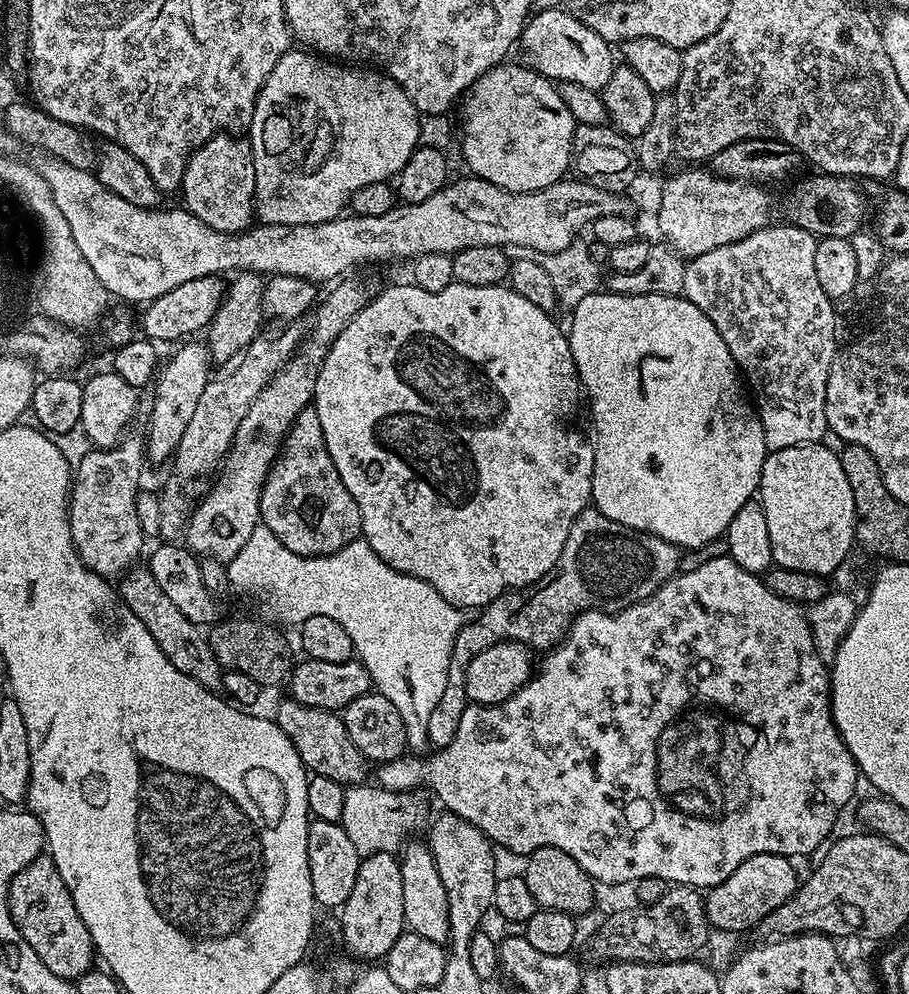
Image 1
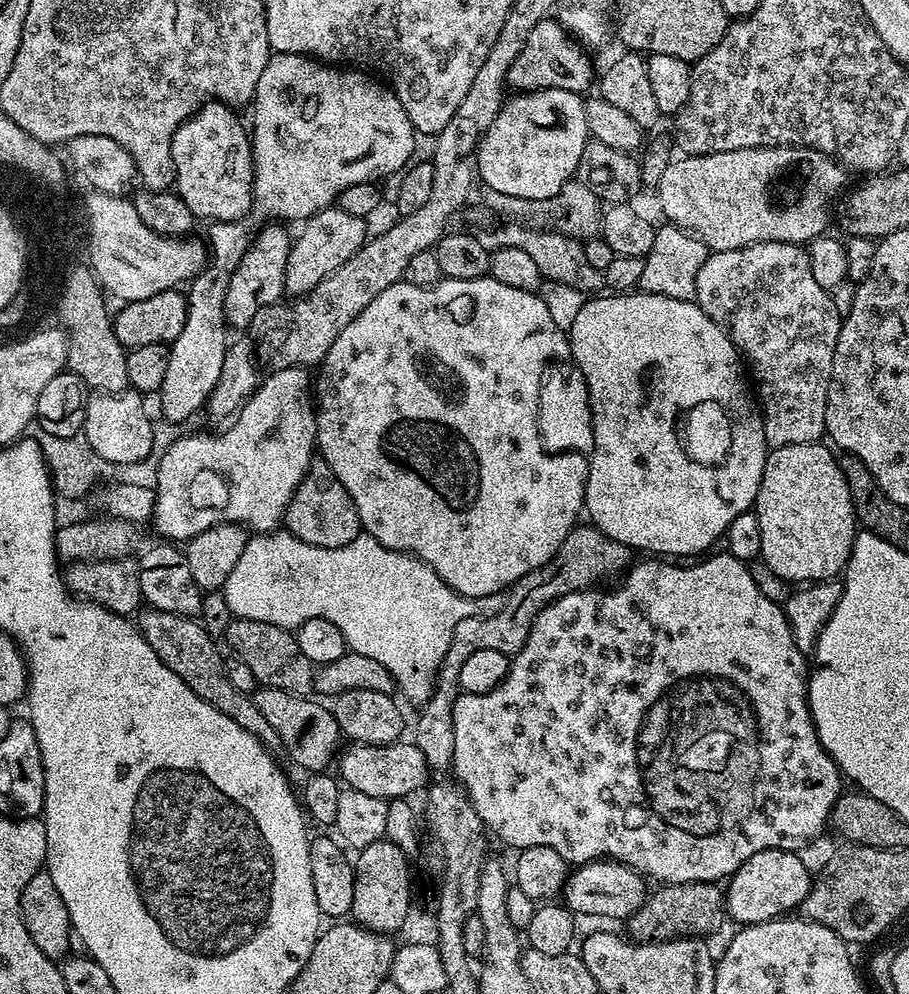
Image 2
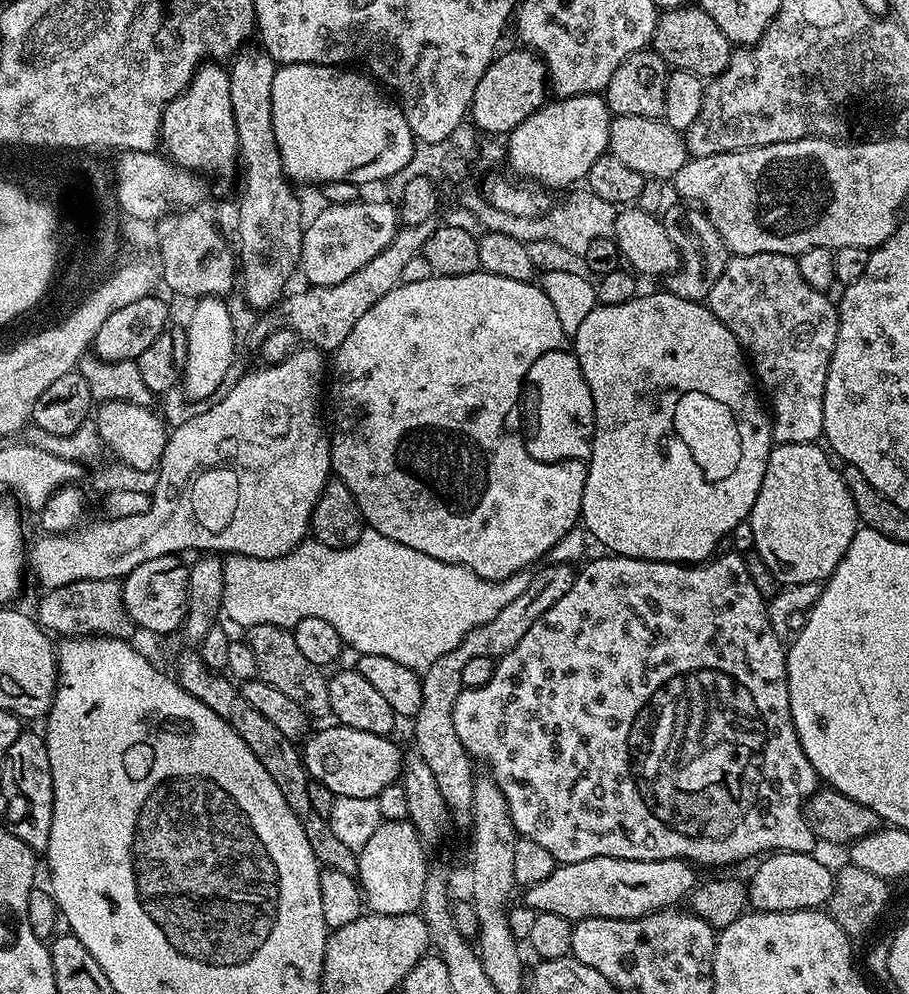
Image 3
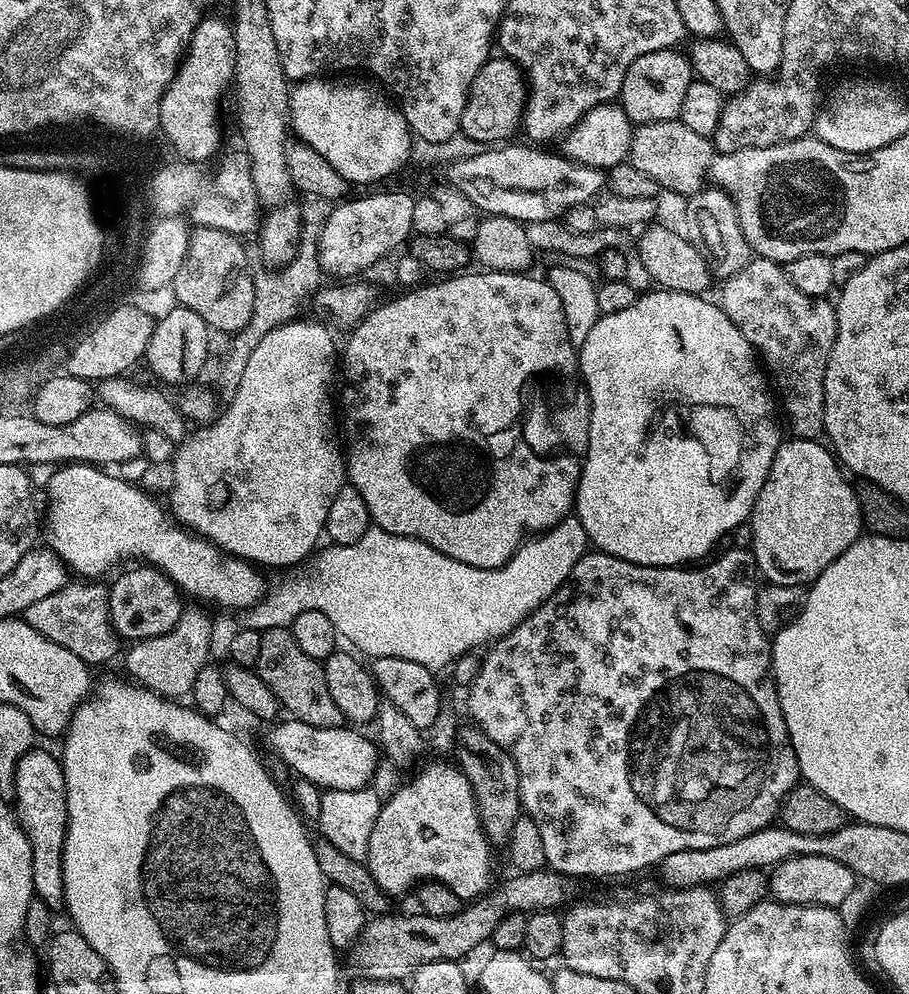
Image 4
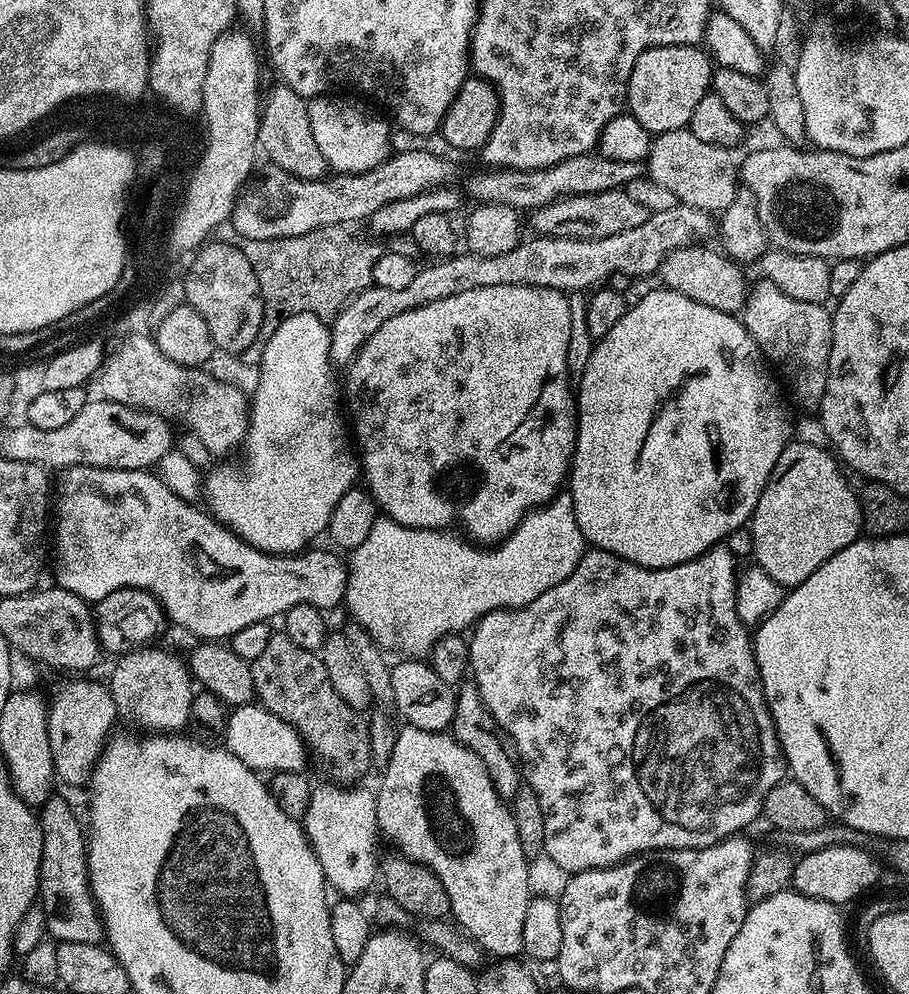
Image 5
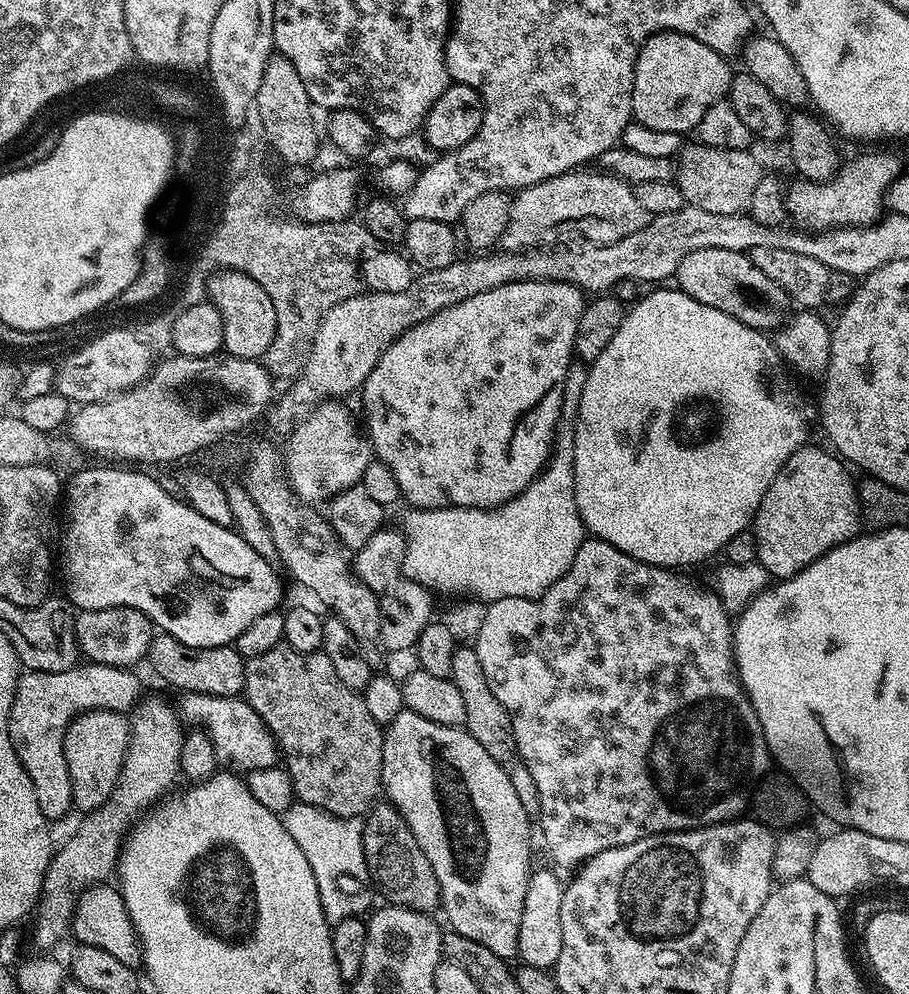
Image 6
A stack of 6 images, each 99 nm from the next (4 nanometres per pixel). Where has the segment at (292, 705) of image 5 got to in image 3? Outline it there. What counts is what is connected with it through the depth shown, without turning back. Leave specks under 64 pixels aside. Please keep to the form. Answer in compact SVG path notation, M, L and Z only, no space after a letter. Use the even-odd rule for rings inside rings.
M254 626L247 629L246 639L250 650L254 650L254 658L258 661L258 679L274 686L274 690L282 690L286 698L294 698L298 706L309 717L328 716L331 713L330 694L328 693L328 676L325 669L314 666L298 651L291 630L282 626Z

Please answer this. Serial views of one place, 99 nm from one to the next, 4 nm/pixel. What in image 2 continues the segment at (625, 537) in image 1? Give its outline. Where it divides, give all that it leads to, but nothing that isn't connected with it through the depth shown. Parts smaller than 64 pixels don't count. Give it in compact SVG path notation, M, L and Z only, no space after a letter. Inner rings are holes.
M595 526L587 527L573 528L560 549L553 554L550 563L526 574L507 589L504 605L494 614L462 618L462 622L454 626L446 658L442 658L440 669L436 672L436 687L433 688L429 700L419 709L420 717L416 720L414 742L418 750L422 750L424 760L433 773L447 773L452 766L454 726L458 722L458 697L461 695L462 662L466 662L466 658L470 658L470 654L475 654L478 650L498 650L505 654L520 652L544 605L552 604L558 597L571 592L581 592L583 588L595 589L599 580L608 580L611 576L619 577L627 573L634 560L633 549L602 534Z

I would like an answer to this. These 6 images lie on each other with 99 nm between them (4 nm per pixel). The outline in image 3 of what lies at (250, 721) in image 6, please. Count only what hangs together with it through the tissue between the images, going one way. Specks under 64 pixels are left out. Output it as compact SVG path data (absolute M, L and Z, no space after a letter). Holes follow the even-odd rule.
M343 726L324 728L307 737L302 744L304 768L315 783L326 786L333 797L370 798L375 800L386 786L397 783L402 771L402 751L395 739L378 734L366 734L366 730L354 730Z

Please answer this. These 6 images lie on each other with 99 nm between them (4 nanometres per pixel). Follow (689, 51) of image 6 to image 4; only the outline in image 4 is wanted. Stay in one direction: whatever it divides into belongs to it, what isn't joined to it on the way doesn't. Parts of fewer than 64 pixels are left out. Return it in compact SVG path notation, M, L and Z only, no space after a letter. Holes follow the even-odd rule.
M676 48L654 50L639 56L630 70L626 70L618 103L621 110L632 119L633 125L675 120L680 115L682 98L686 98L686 90L690 90L693 79L692 62L685 53L683 56Z

